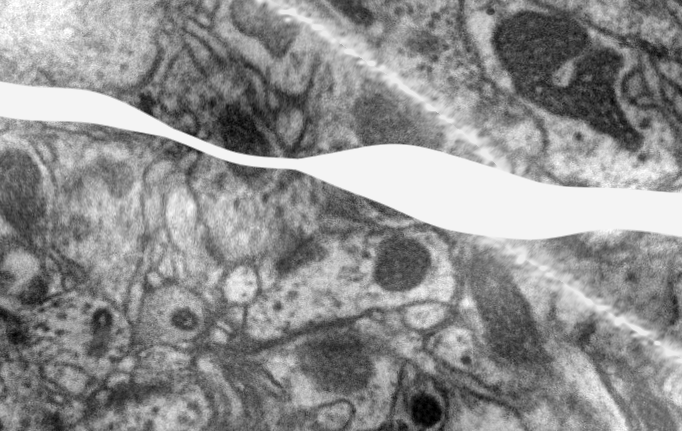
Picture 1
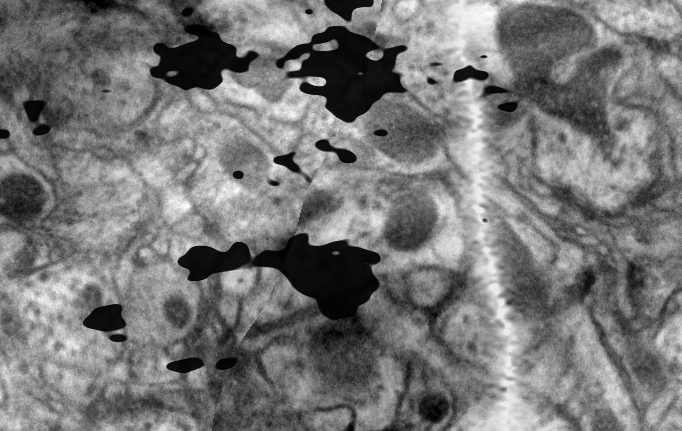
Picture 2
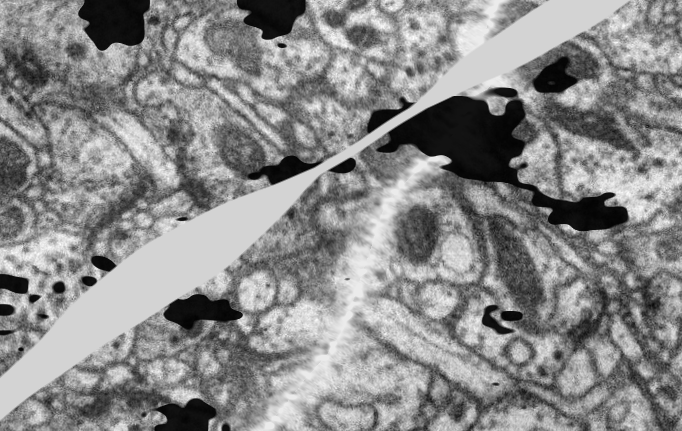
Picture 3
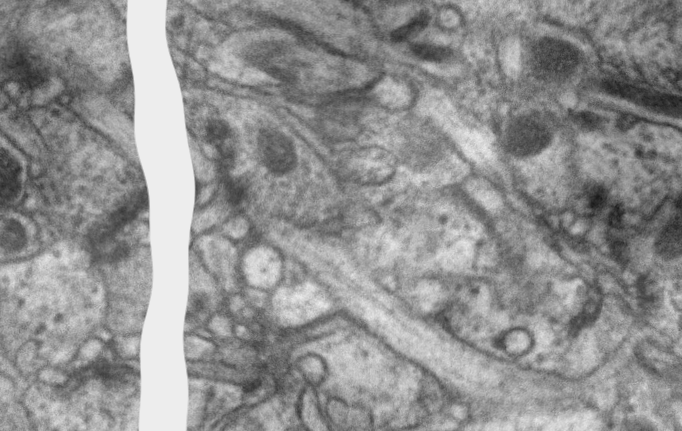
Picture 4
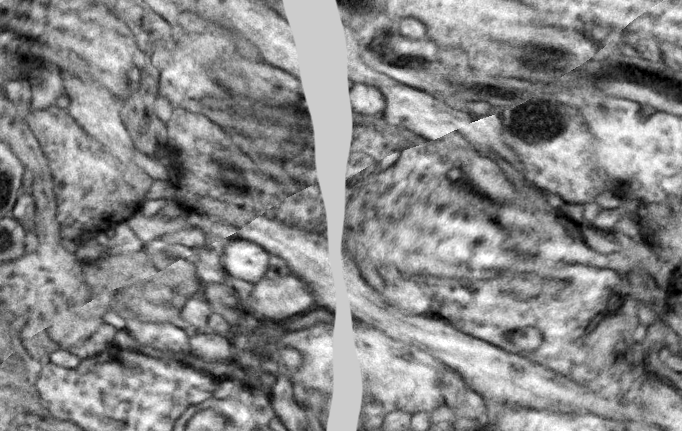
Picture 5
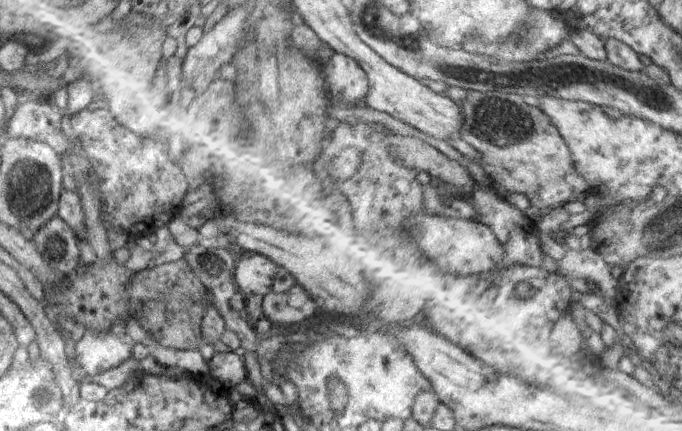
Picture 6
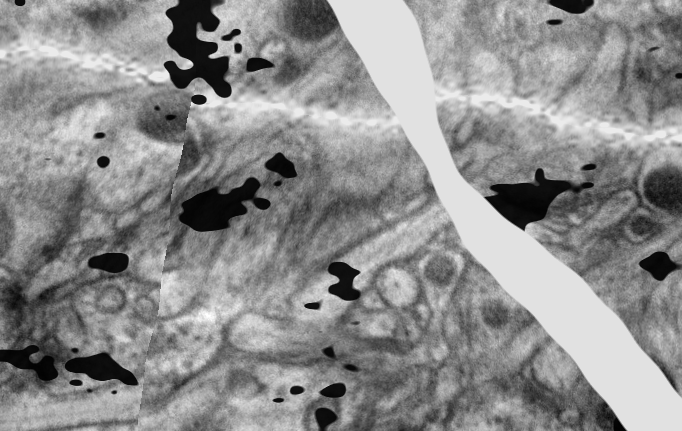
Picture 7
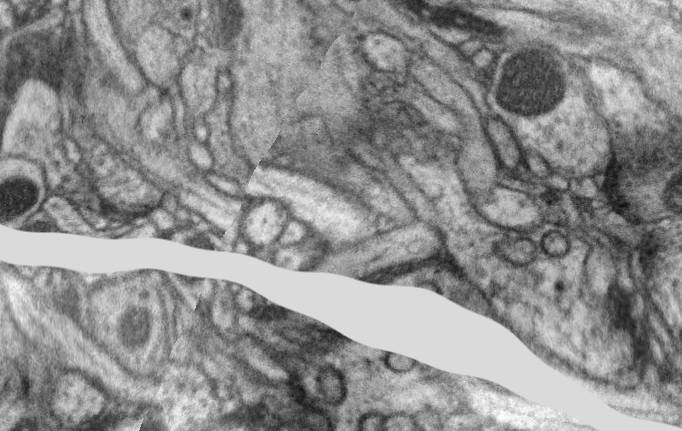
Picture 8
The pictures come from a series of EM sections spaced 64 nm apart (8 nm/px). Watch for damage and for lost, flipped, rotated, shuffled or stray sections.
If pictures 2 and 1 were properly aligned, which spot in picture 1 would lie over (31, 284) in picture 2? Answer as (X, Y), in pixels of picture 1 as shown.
(43, 309)

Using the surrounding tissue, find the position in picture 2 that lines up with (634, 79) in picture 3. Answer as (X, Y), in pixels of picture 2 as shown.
(628, 45)

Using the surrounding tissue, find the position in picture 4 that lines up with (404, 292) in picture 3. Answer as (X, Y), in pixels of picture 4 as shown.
(403, 287)

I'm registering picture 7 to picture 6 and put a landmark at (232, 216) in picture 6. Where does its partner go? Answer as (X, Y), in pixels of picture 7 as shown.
(415, 214)

